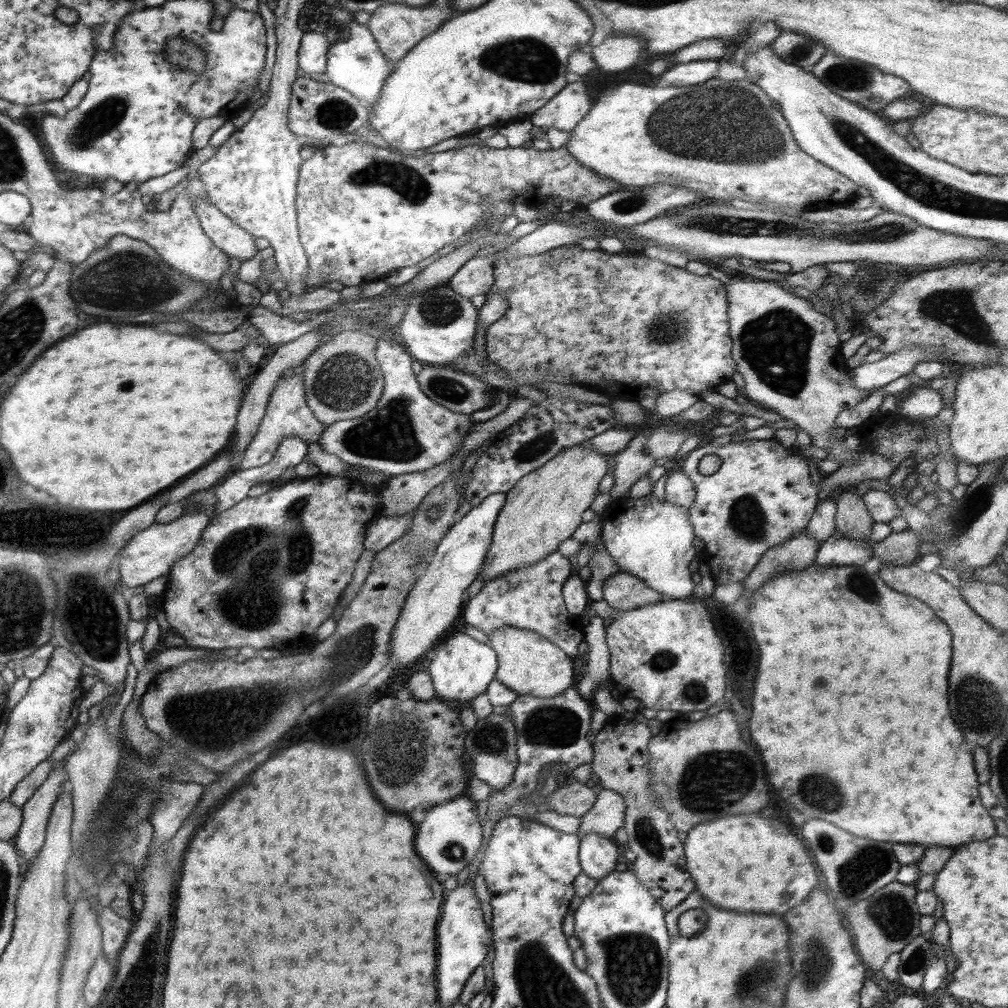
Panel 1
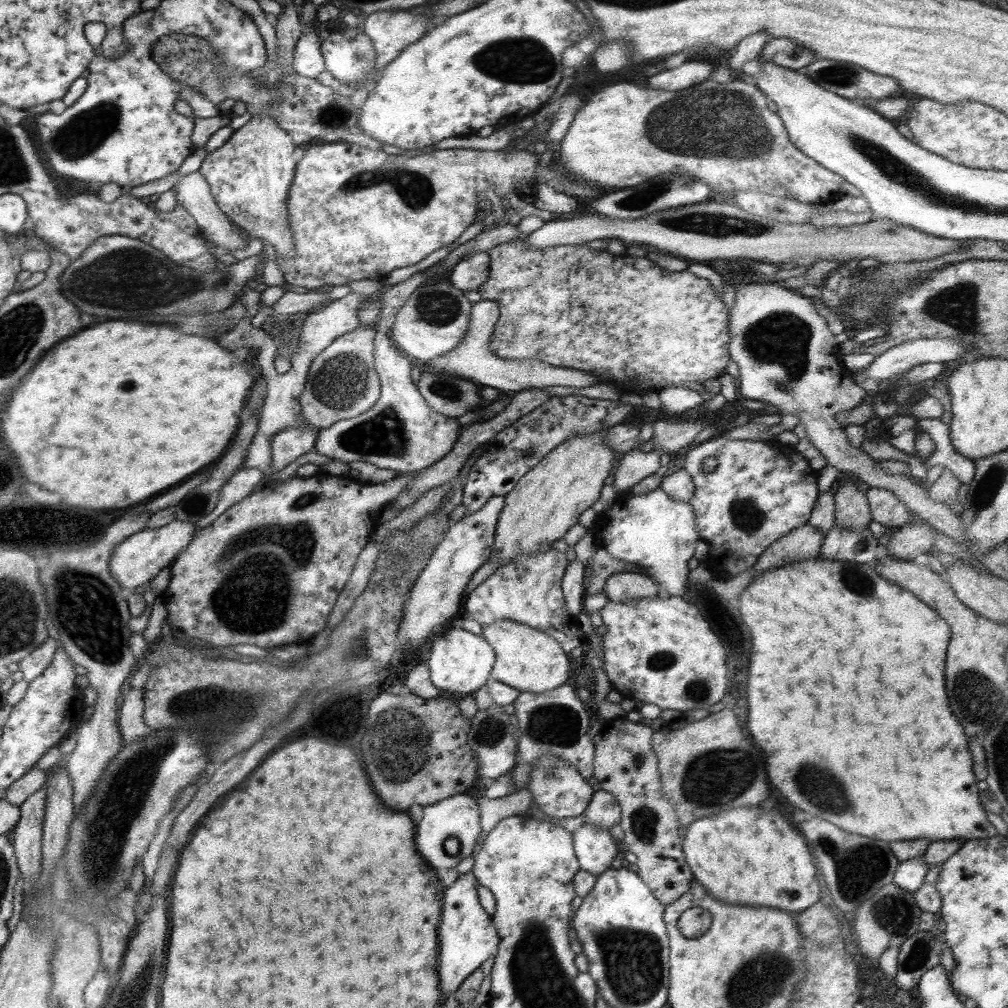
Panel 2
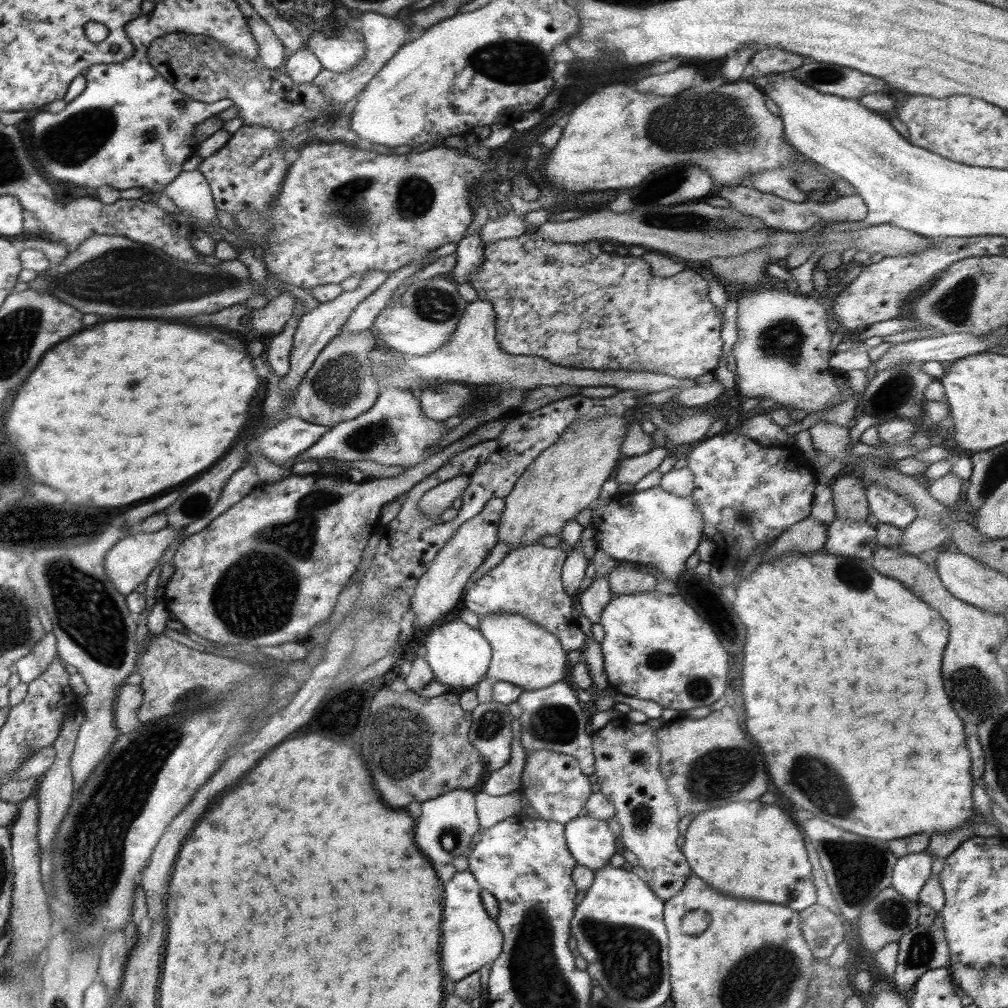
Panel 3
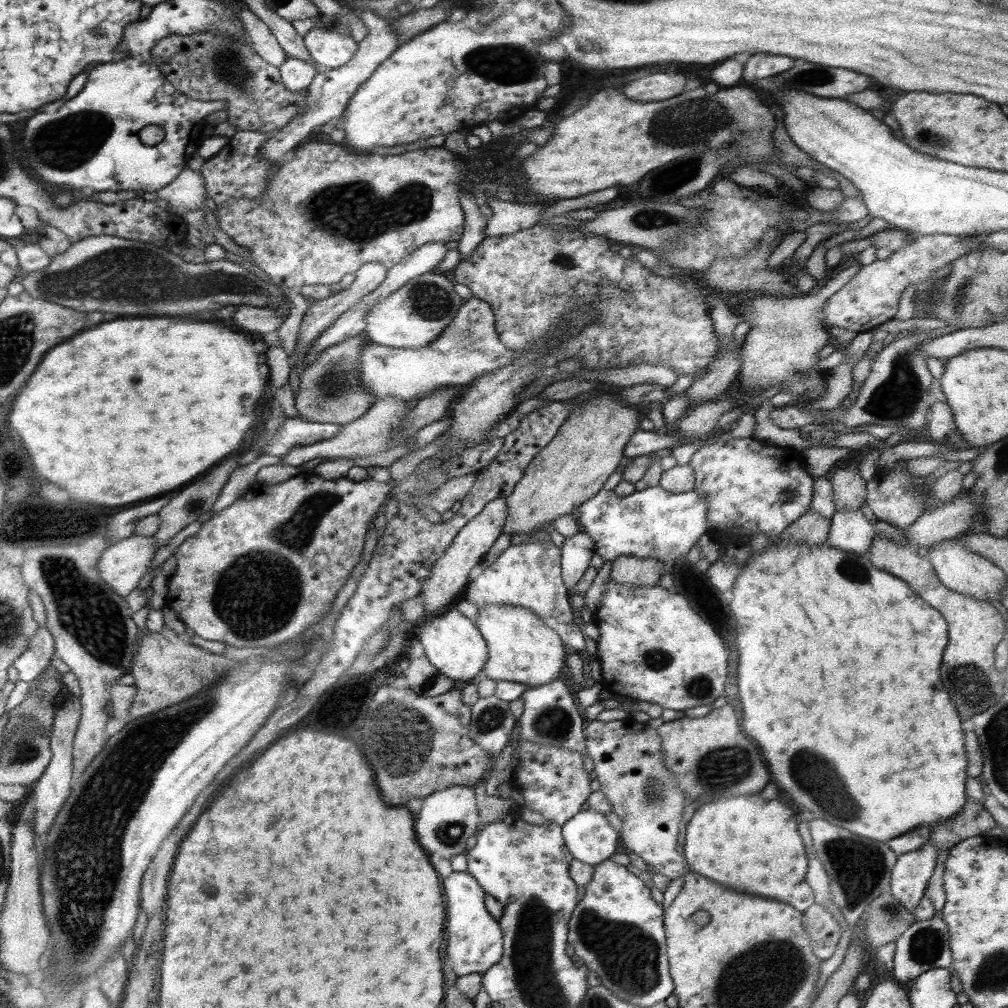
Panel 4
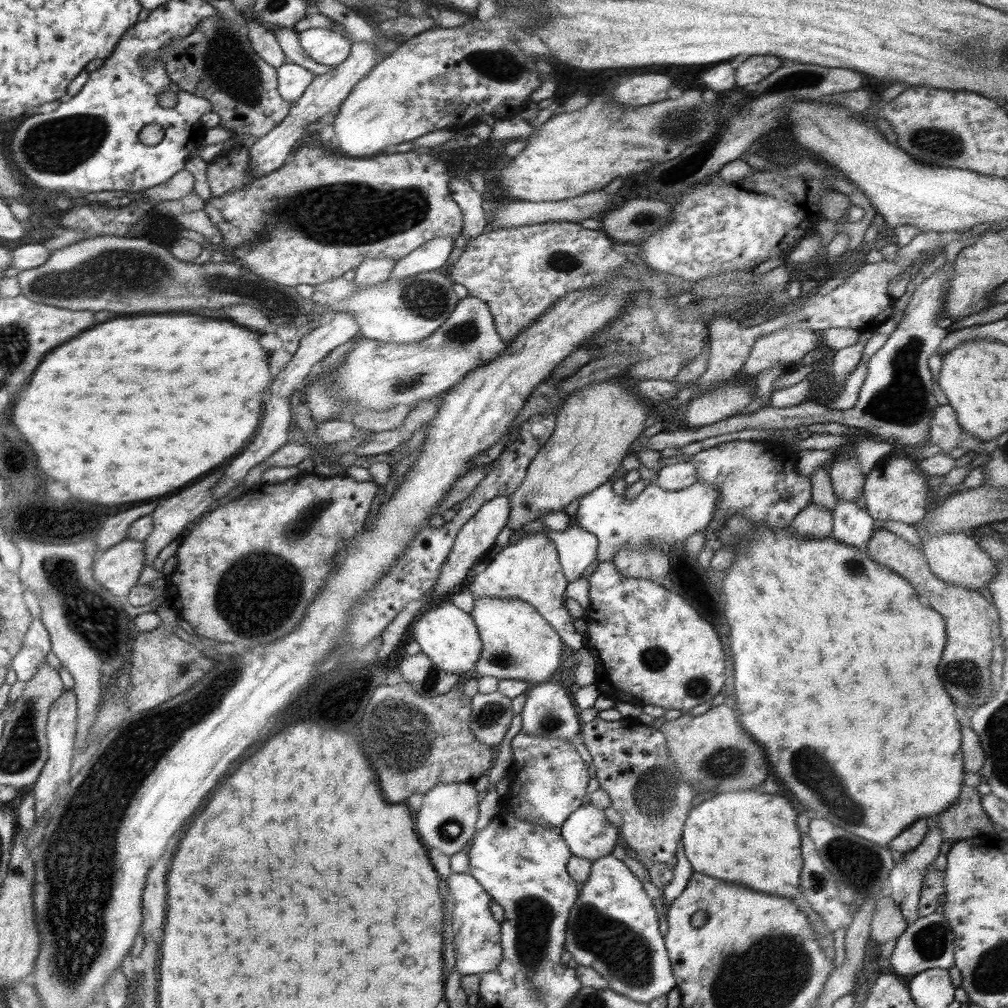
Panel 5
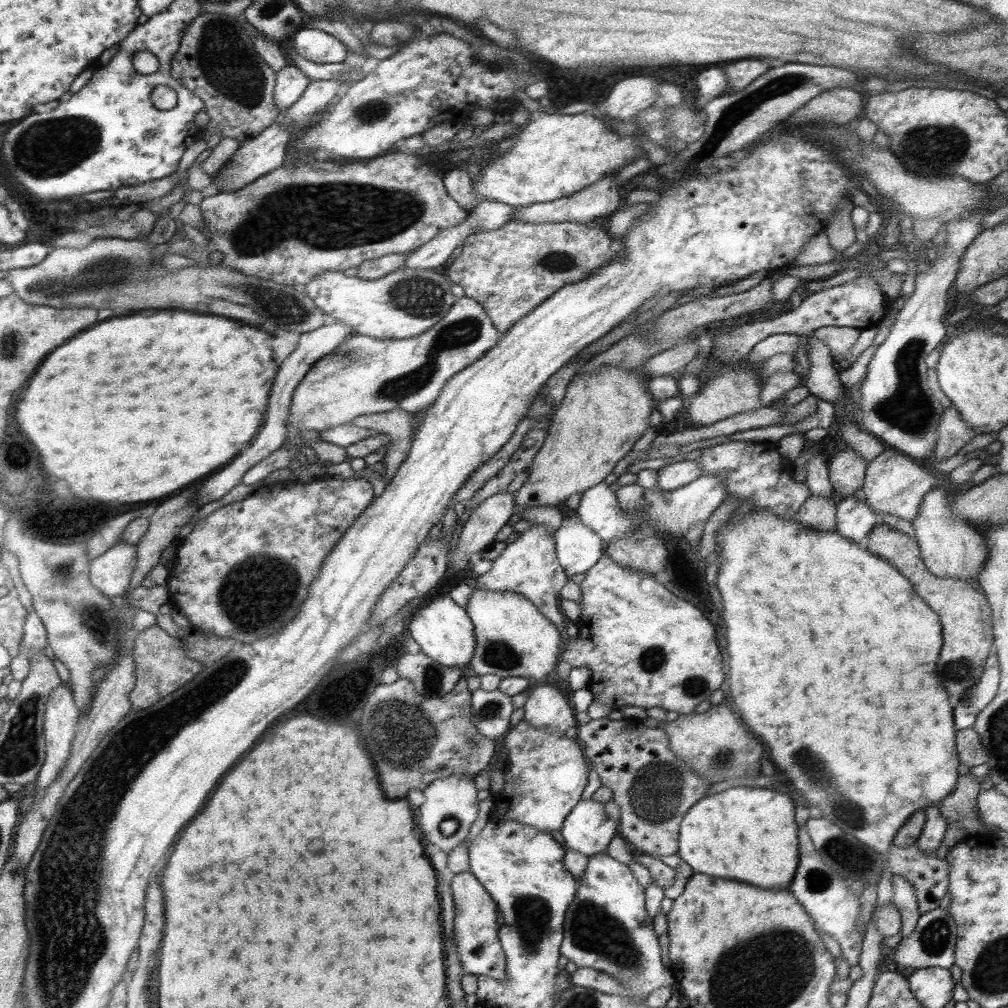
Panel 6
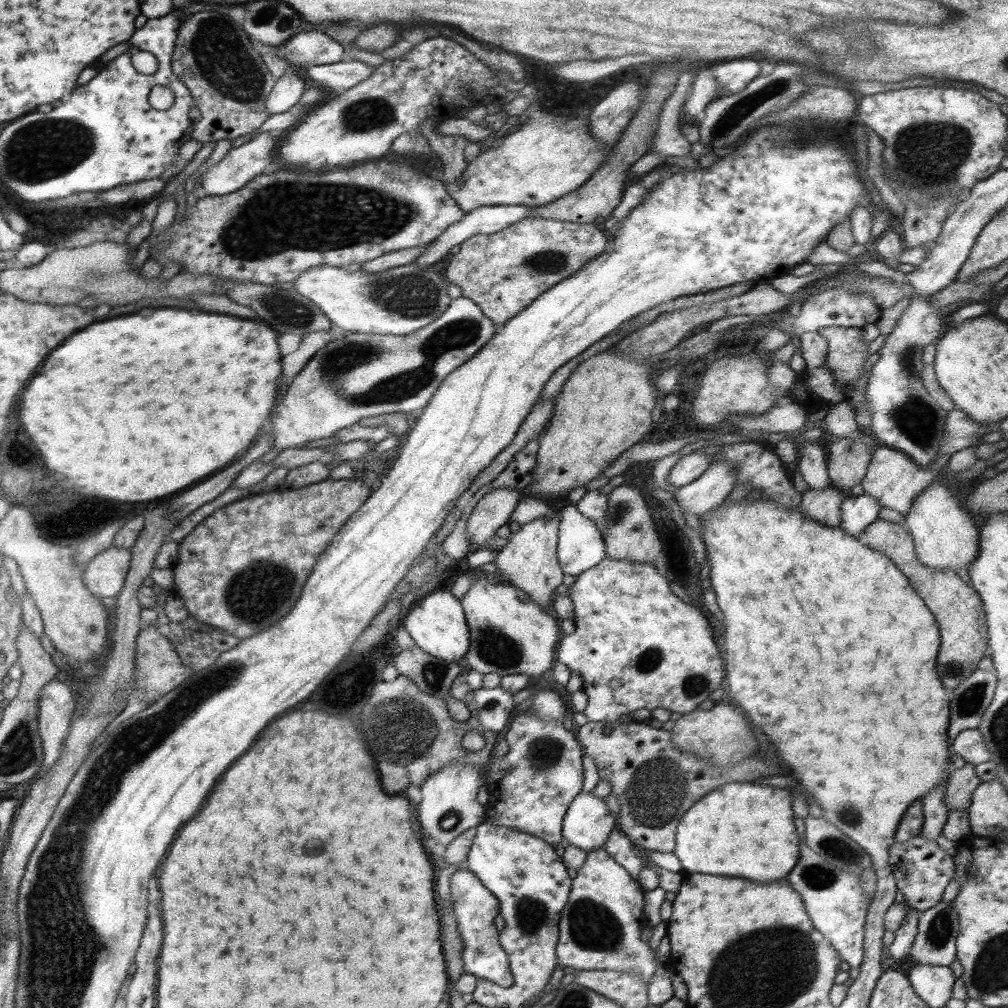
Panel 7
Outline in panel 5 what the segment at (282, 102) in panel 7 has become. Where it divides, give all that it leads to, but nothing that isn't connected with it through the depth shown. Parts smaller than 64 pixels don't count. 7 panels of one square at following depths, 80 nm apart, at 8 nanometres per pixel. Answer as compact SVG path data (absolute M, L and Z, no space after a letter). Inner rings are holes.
M286 62L276 69L278 77L278 93L286 102L298 101L302 93L306 91L308 85L315 77L310 71L307 71L299 64Z

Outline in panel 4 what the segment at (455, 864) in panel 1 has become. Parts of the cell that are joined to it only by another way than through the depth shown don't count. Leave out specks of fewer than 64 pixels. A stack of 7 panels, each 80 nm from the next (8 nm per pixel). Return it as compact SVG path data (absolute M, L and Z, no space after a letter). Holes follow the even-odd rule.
M454 785L442 788L426 796L422 801L422 810L416 818L416 836L422 848L430 854L438 852L444 859L466 853L466 840L469 836L476 835L480 828L479 817L474 789L468 786Z

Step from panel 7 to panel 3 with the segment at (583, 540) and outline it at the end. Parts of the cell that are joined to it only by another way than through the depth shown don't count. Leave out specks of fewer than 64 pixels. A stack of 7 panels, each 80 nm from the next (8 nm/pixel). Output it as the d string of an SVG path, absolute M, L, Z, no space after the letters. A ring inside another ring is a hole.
M580 541L571 547L563 564L560 581L564 591L577 603L579 598L578 590L580 590L580 584L585 578L585 571L590 560L584 557Z

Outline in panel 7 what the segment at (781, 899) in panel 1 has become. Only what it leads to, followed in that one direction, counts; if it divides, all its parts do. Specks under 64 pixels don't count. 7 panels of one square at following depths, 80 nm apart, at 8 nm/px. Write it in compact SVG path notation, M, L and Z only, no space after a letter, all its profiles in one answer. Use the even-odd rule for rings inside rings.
M734 781L720 790L711 790L684 813L677 826L673 853L680 860L684 874L700 872L774 882L788 876L796 866L798 842L788 790Z

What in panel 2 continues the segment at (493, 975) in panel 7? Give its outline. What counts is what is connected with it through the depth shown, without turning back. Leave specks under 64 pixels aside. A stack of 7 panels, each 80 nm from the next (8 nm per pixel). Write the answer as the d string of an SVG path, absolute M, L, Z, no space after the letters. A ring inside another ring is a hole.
M472 871L461 874L444 894L444 918L440 916L440 990L444 994L455 992L467 976L479 969L488 958L498 952L499 934L494 928L491 916L478 901L478 879Z

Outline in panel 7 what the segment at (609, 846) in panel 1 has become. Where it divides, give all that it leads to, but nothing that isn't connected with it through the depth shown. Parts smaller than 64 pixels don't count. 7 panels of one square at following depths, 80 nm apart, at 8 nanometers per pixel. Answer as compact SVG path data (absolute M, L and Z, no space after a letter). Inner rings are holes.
M580 791L564 815L562 834L566 844L573 844L587 854L602 849L617 824L605 799Z

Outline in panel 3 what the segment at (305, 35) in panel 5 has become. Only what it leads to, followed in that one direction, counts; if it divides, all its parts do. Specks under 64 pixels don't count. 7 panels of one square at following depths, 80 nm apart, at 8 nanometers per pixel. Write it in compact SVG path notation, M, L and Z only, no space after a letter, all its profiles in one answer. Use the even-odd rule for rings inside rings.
M311 30L308 46L319 58L324 69L333 73L344 73L352 70L365 57L365 42L359 40L342 40L324 36Z

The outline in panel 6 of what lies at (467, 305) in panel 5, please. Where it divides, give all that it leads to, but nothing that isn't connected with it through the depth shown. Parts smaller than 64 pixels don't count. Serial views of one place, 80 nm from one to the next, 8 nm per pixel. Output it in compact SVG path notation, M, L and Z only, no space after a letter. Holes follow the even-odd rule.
M468 296L457 297L442 320L412 338L378 339L353 333L338 348L312 364L312 369L306 372L305 377L298 383L287 416L289 443L298 444L304 431L320 434L330 427L352 422L356 416L388 412L397 406L413 416L419 415L431 406L452 376L464 371L464 368L484 356L500 339L501 334L494 328L484 307Z

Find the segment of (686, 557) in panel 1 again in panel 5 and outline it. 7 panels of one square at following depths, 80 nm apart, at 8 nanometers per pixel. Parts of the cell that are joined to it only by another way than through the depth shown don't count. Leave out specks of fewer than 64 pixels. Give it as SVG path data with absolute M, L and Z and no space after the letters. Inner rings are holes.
M606 481L579 499L575 522L598 539L599 560L612 561L620 548L644 550L649 544L668 554L670 546L684 545L688 536L706 530L713 520L715 500L718 497L720 492L715 486L696 481L692 486L676 492L664 490L656 484L649 484L638 498L628 500L614 493L612 484Z

